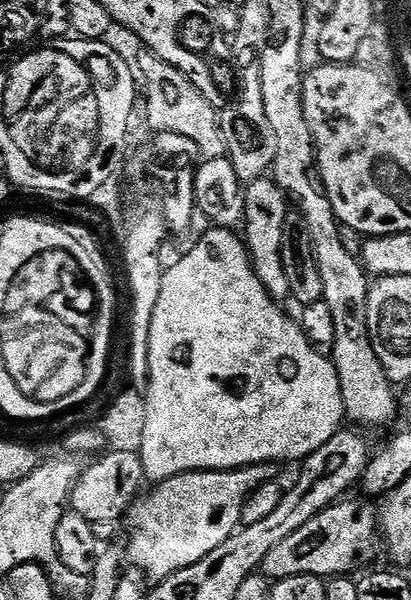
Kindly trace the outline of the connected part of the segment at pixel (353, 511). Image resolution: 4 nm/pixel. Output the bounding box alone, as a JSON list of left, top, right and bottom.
[262,498,378,581]

